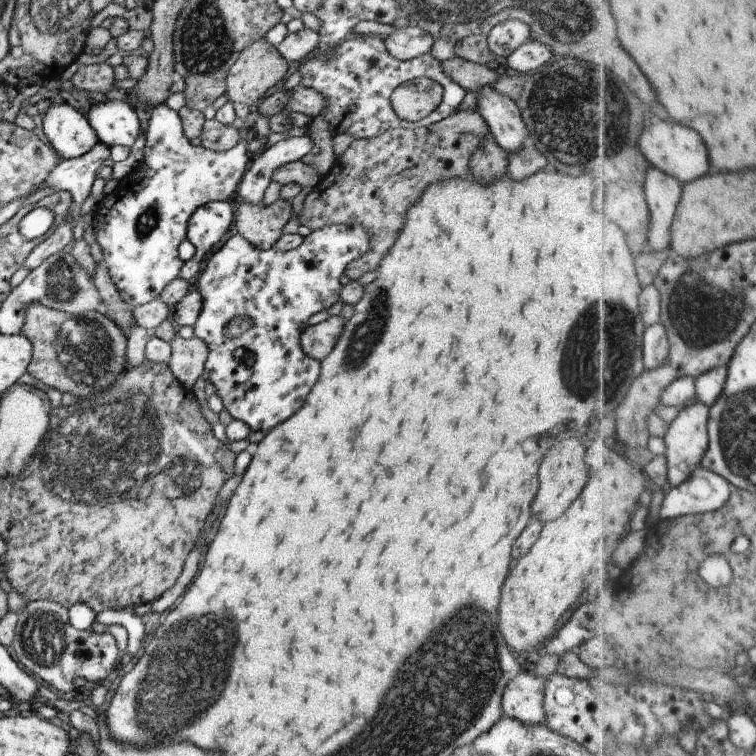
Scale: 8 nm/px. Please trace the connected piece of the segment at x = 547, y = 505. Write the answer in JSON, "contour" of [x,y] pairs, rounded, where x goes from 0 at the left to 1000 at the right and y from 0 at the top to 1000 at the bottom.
{"contour":[[[750,579],[745,585],[737,585],[734,590],[729,590],[716,608],[713,616],[713,643],[710,643],[710,653],[705,659],[705,664],[700,667],[700,677],[705,685],[710,685],[713,690],[724,690],[731,688],[737,683],[742,683],[747,677],[747,672],[763,659],[763,653],[774,643],[778,631],[778,619],[771,611],[774,593],[769,587],[769,582],[763,579]]]}

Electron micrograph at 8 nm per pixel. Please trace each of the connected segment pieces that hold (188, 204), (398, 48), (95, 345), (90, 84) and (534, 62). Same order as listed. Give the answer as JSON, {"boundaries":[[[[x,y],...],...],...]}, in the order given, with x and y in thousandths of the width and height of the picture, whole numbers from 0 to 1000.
{"boundaries":[[[[217,135],[194,147],[189,208],[176,225],[176,231],[160,238],[148,254],[136,258],[115,287],[115,294],[126,307],[126,317],[134,328],[136,348],[144,365],[161,398],[173,409],[208,396],[217,378],[237,366],[243,347],[234,340],[234,324],[246,316],[246,299],[253,282],[262,272],[282,265],[300,266],[308,261],[313,242],[329,221],[333,209],[324,198],[333,177],[328,165],[313,172],[316,185],[308,196],[282,201],[250,190],[242,177],[235,151]]],[[[544,32],[522,37],[507,52],[509,66],[526,81],[541,79],[566,70],[574,54],[567,44]]],[[[42,399],[33,409],[25,440],[42,458],[36,495],[81,521],[91,519],[99,526],[116,525],[146,509],[165,487],[165,442],[148,423],[128,411],[111,418],[82,418],[81,411]]],[[[144,83],[107,87],[93,103],[95,114],[115,123],[147,120],[152,111],[149,91]]],[[[696,53],[663,82],[663,87],[672,87],[684,95],[700,95],[718,87],[730,74],[730,69],[720,58]]]]}

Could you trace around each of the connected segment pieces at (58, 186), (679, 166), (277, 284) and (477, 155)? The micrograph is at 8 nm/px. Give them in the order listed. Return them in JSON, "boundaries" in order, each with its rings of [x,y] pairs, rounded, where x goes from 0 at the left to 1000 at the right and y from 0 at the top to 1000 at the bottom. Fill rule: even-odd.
{"boundaries":[[[[128,187],[118,201],[98,210],[82,210],[61,233],[52,250],[67,246],[73,253],[91,253],[95,266],[107,270],[118,259],[120,242],[144,206],[144,194]]],[[[882,159],[869,161],[869,164],[864,161],[861,167],[853,171],[847,185],[843,205],[851,206],[858,217],[868,220],[878,229],[896,233],[901,241],[914,241],[914,238],[930,235],[940,225],[935,193],[933,193],[927,177],[911,167],[903,167],[898,161],[882,161]]],[[[435,298],[417,303],[411,306],[409,311],[402,313],[401,320],[393,325],[393,328],[381,331],[380,333],[368,332],[364,328],[358,329],[341,329],[333,323],[329,323],[316,308],[300,315],[292,328],[279,336],[278,341],[272,347],[270,354],[265,357],[259,373],[255,380],[266,390],[266,410],[255,427],[257,444],[265,447],[275,460],[274,474],[270,479],[267,500],[276,503],[283,511],[284,521],[292,526],[295,540],[303,546],[307,554],[315,556],[325,561],[331,569],[345,569],[345,571],[353,571],[360,566],[364,566],[368,561],[372,561],[376,556],[380,556],[393,541],[397,541],[403,532],[406,520],[413,515],[414,507],[418,504],[422,492],[422,476],[417,476],[402,467],[396,458],[396,440],[403,434],[398,433],[398,426],[406,423],[409,418],[422,413],[423,410],[431,410],[439,402],[443,402],[447,397],[447,386],[451,376],[448,374],[448,365],[451,365],[452,357],[462,349],[468,341],[484,335],[487,328],[487,310],[481,306],[478,298]],[[308,418],[328,418],[335,425],[335,433],[321,439],[316,444],[307,447],[299,447],[295,444],[295,434]]],[[[647,175],[636,179],[619,212],[619,225],[624,235],[636,243],[644,243],[664,234],[671,228],[669,202]]]]}

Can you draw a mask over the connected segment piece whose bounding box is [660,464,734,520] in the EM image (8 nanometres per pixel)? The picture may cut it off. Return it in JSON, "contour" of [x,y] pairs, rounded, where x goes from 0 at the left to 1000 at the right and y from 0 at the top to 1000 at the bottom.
{"contour":[[[929,614],[898,643],[889,644],[878,657],[873,688],[888,688],[909,680],[946,677],[967,656],[970,642],[952,627],[935,622]]]}

